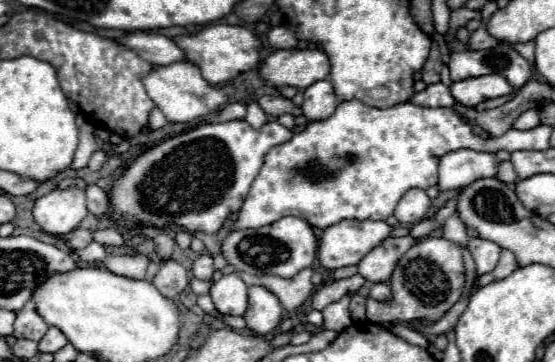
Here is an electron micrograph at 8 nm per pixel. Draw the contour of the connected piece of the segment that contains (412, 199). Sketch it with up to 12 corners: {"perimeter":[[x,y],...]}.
{"perimeter":[[411,188],[399,200],[395,216],[411,226],[425,218],[431,200]]}

